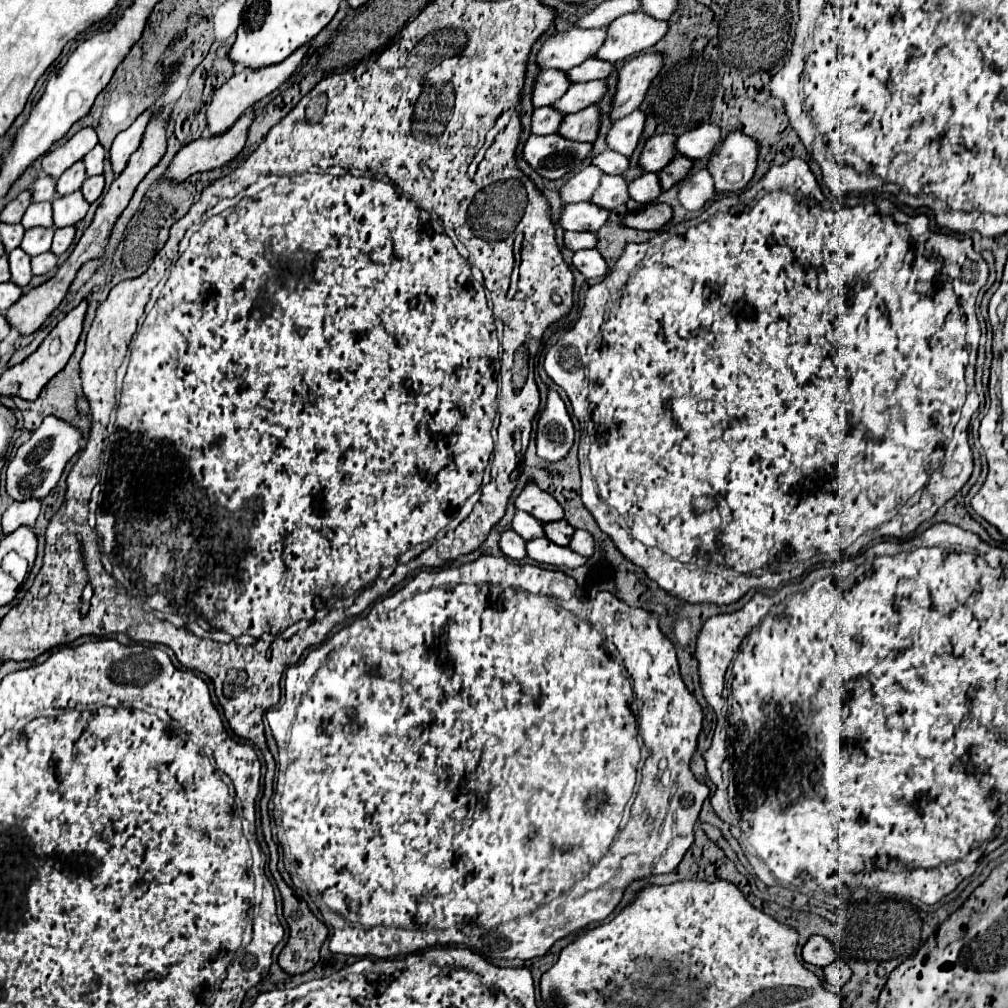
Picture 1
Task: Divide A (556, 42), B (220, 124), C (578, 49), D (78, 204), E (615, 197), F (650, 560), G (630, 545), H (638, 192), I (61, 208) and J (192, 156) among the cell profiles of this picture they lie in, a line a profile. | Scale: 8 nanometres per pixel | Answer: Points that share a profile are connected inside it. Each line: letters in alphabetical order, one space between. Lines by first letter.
A C
B
D I
E
F G
H
J

